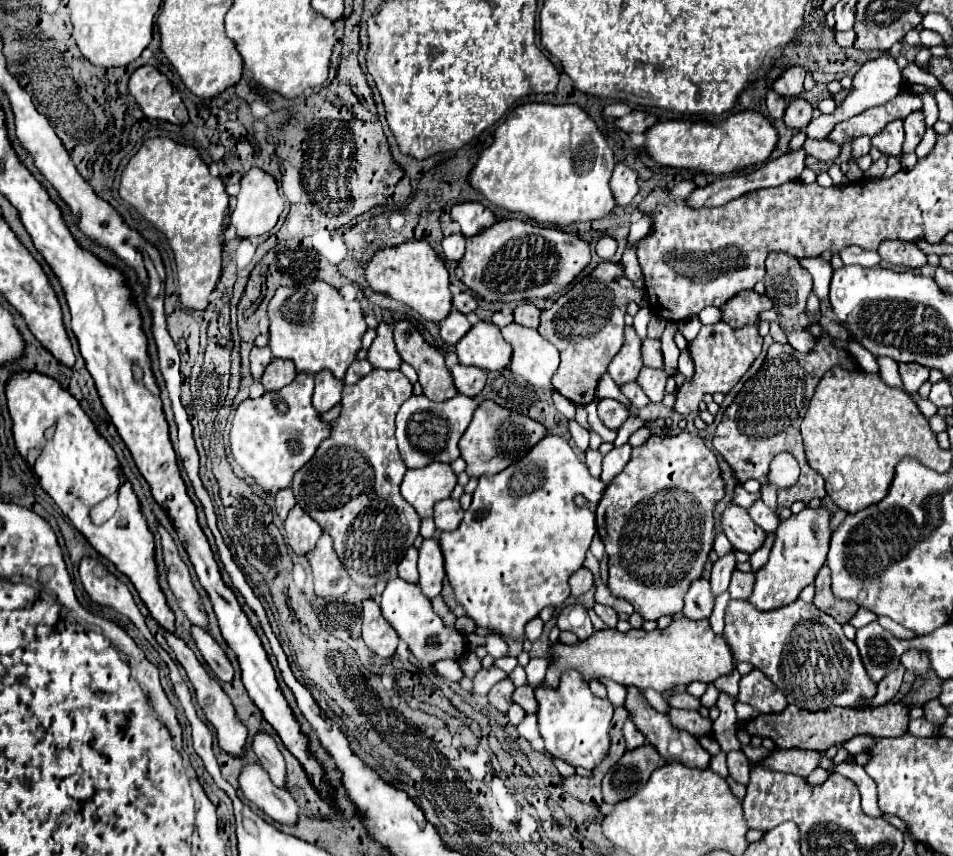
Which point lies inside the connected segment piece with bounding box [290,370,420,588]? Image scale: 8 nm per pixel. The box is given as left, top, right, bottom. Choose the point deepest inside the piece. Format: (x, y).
(351, 487)

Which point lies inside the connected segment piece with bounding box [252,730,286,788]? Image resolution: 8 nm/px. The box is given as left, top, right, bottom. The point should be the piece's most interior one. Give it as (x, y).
(263, 744)

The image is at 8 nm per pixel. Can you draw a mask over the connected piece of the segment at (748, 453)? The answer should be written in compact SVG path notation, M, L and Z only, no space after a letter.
M828 336L818 338L816 348L810 354L802 354L792 346L772 344L758 374L744 384L742 392L734 398L722 422L718 424L718 430L714 436L714 448L732 466L740 482L746 482L748 478L756 478L760 484L766 484L768 464L780 452L790 452L798 460L802 468L800 482L796 482L790 488L782 488L778 492L780 506L790 508L796 500L802 500L804 504L808 504L812 498L820 498L820 500L826 498L824 478L808 466L808 460L804 456L800 422L806 414L806 408L816 390L816 384L832 368L834 360L846 360L846 358L844 358L844 352L838 350L828 340Z

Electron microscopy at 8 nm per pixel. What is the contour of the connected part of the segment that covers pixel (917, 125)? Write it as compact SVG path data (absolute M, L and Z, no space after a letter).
M912 112L910 116L906 116L904 130L906 130L906 138L904 138L902 154L910 154L910 152L914 152L914 148L918 146L918 142L922 140L922 134L926 130L924 112Z

